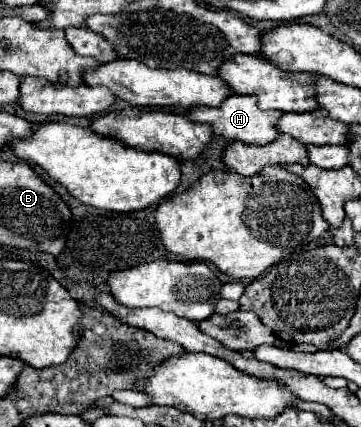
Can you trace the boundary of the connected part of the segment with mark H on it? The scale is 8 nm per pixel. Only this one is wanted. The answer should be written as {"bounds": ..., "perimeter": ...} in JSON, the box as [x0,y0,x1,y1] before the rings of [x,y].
{"bounds":[190,94,282,146],"perimeter":[[[232,94],[218,108],[196,106],[190,110],[190,120],[208,122],[218,136],[224,136],[228,140],[238,140],[244,144],[256,144],[256,146],[270,144],[280,136],[280,130],[276,128],[280,118],[282,118],[282,112],[278,112],[278,110],[268,110],[268,112],[260,110],[254,96],[238,96],[238,94]]]}

